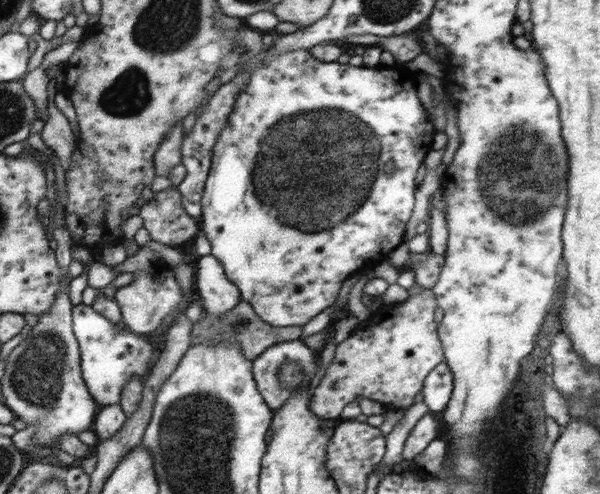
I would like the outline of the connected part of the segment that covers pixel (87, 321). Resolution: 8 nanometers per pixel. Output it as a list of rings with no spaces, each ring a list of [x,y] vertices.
[[[82,302],[72,308],[72,330],[80,347],[80,368],[85,386],[102,407],[120,403],[127,379],[142,380],[155,364],[157,353],[151,335],[137,335],[127,326],[119,330],[117,323]]]

